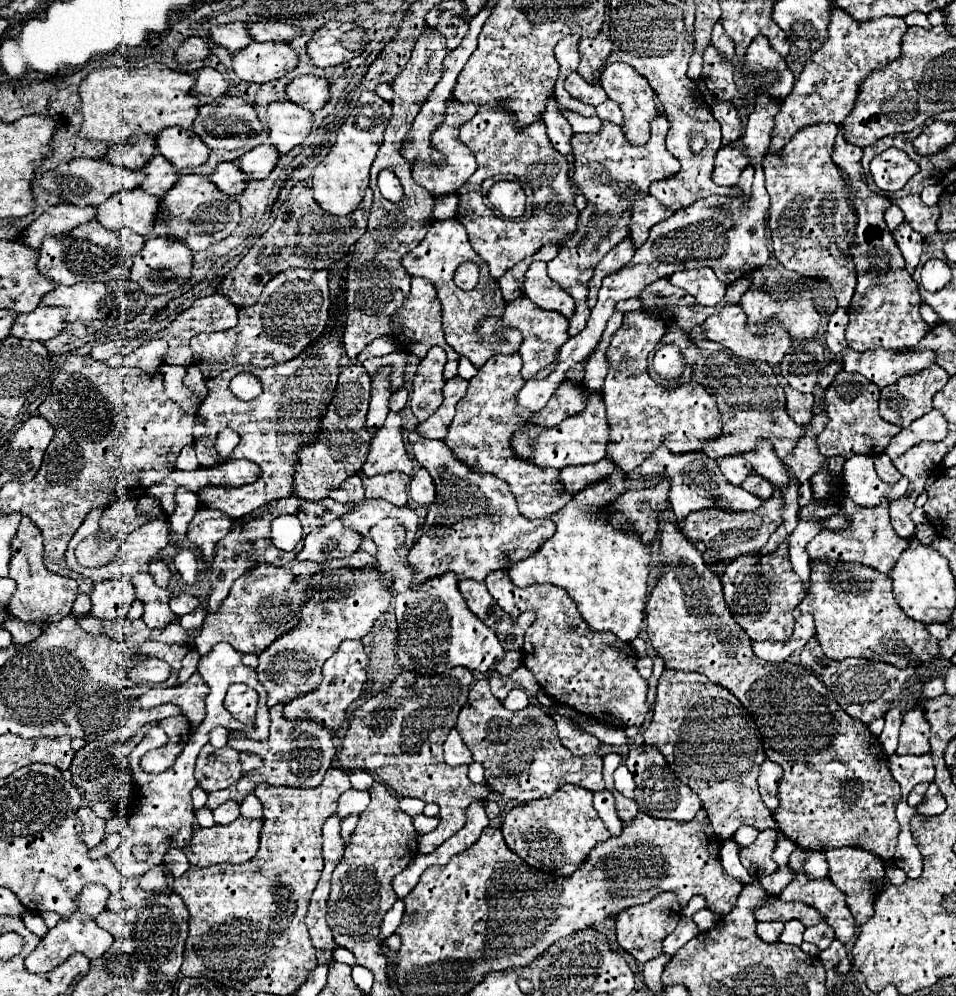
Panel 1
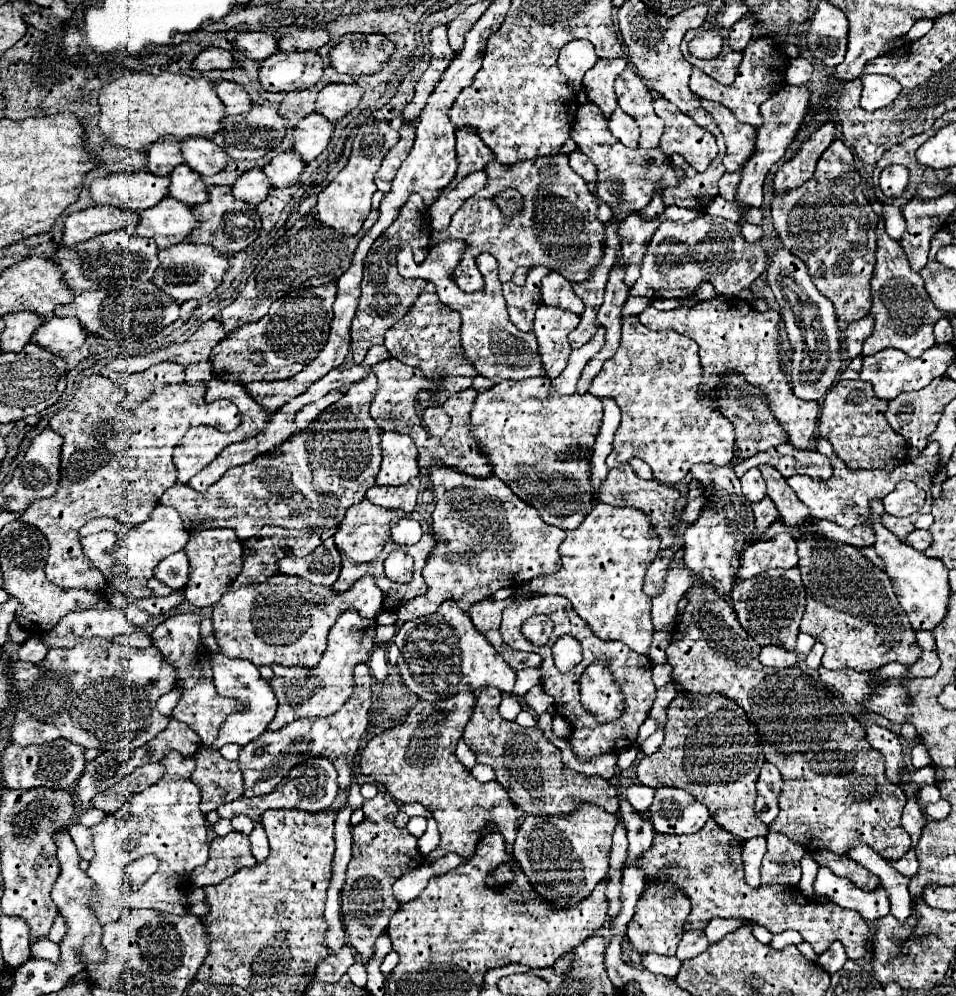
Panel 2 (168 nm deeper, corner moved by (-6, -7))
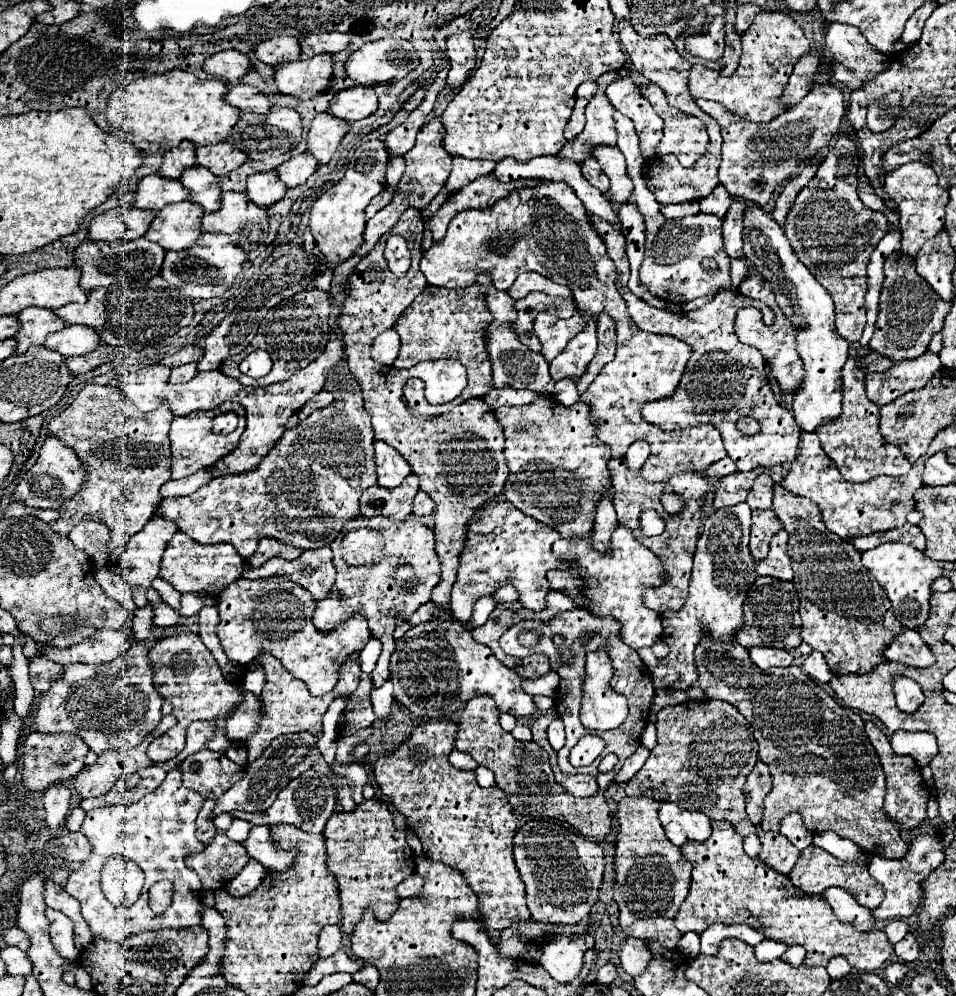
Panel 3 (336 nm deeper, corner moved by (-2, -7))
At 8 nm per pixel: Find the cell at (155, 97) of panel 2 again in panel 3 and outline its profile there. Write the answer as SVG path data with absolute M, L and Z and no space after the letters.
M174 69L164 75L136 79L128 87L116 89L108 99L106 115L116 129L158 143L164 149L176 147L186 139L194 145L216 145L240 121L240 109L224 101L226 91L226 83L220 79L202 81L188 71Z

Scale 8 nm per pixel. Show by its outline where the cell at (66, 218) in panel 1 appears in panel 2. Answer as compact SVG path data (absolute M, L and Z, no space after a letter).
M90 207L84 211L76 211L66 217L64 233L62 233L62 247L74 245L84 239L96 237L100 233L108 233L114 229L126 229L128 233L136 231L138 215L130 211L120 211L116 207Z

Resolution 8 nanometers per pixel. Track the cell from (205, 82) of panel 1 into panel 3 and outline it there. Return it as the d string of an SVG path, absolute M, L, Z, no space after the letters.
M228 85L226 101L238 107L240 111L250 111L250 113L268 113L272 107L268 97L250 85Z

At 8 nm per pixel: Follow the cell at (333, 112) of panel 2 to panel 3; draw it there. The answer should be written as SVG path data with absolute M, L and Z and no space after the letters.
M352 87L334 95L330 101L330 113L348 123L370 117L378 111L378 97L372 87Z

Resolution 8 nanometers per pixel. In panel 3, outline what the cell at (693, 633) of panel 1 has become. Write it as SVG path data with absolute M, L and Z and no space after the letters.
M706 637L696 647L698 681L706 691L708 699L720 699L732 703L750 723L754 739L760 747L760 759L768 765L772 775L772 791L764 799L764 819L760 829L778 831L780 821L788 813L800 813L804 825L812 833L836 831L840 837L854 841L866 853L882 855L888 859L902 859L908 853L908 845L902 841L898 827L882 813L882 803L886 795L884 771L880 767L878 755L868 743L864 731L864 721L858 711L840 705L840 701L828 691L826 685L816 683L800 667L788 667L774 673L762 673L748 657L748 651L740 643L716 643Z

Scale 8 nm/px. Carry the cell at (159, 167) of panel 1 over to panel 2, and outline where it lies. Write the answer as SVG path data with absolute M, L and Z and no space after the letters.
M178 165L170 173L168 197L174 197L188 205L198 205L198 203L208 201L206 185L202 185L200 175L196 171L192 171L188 165Z

